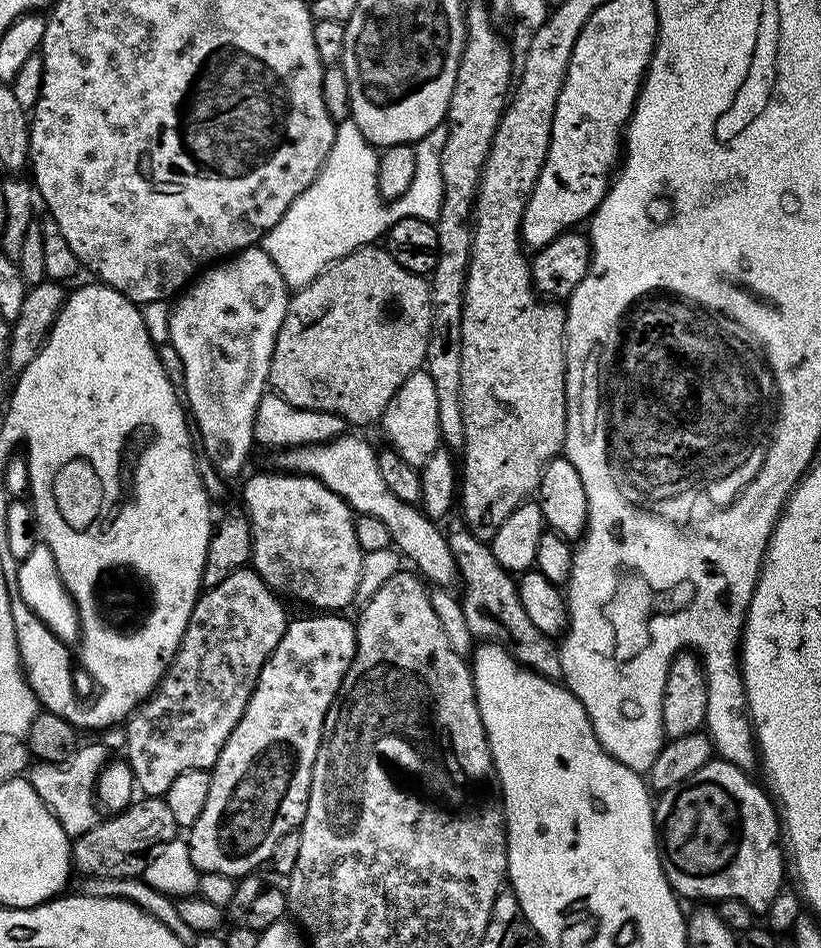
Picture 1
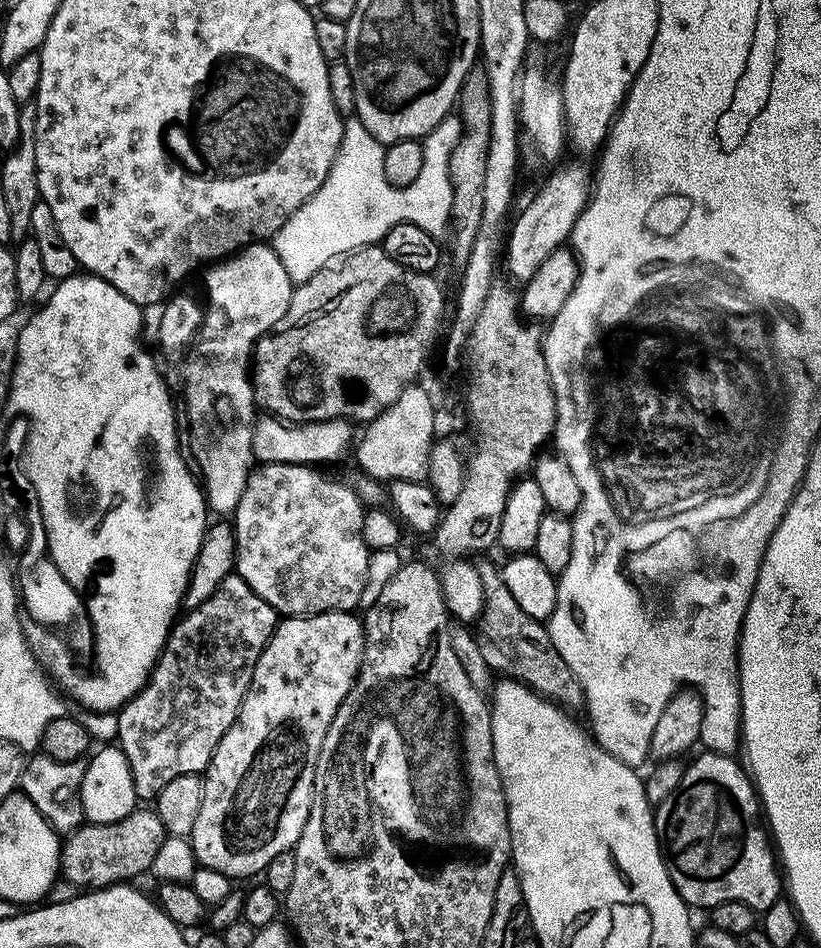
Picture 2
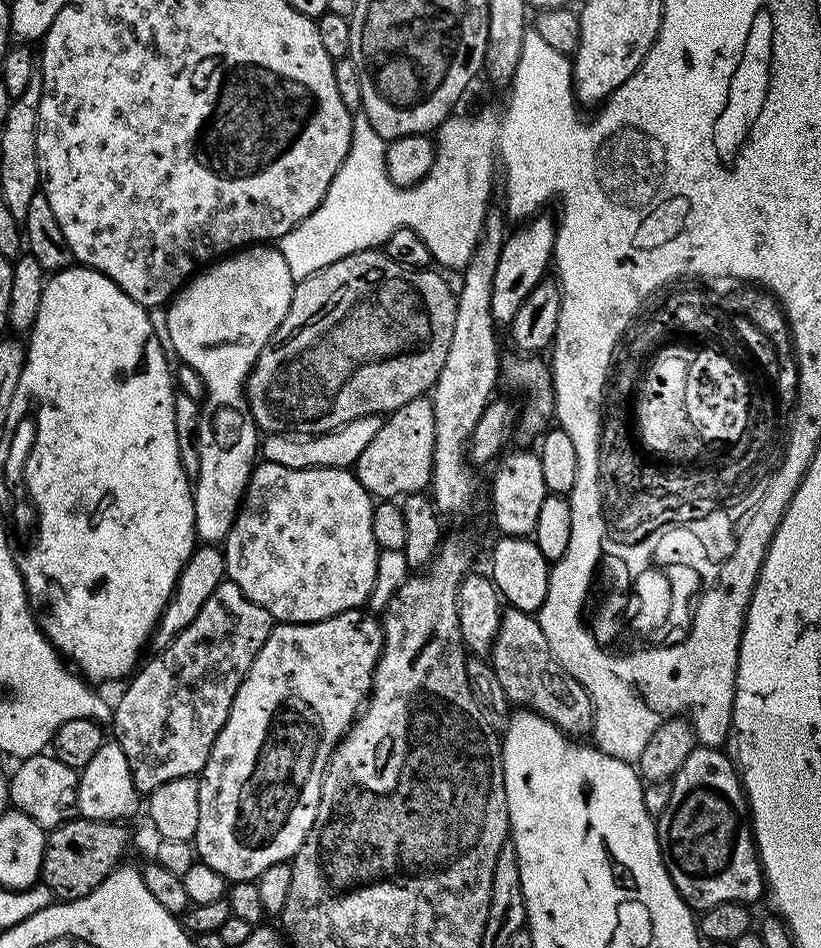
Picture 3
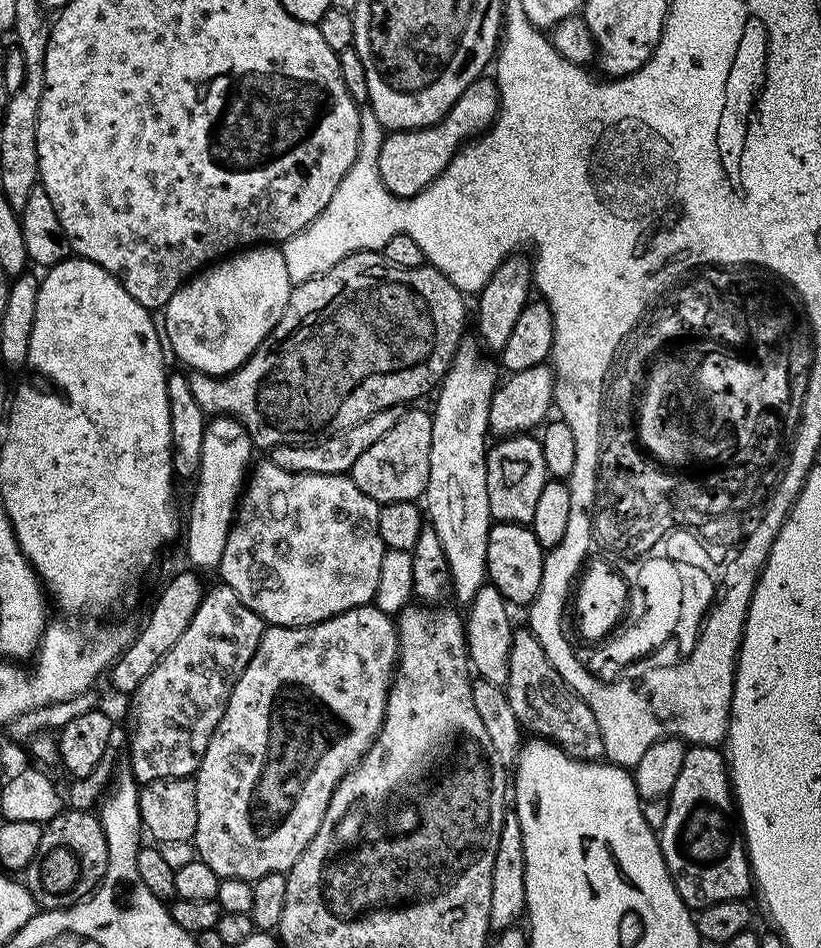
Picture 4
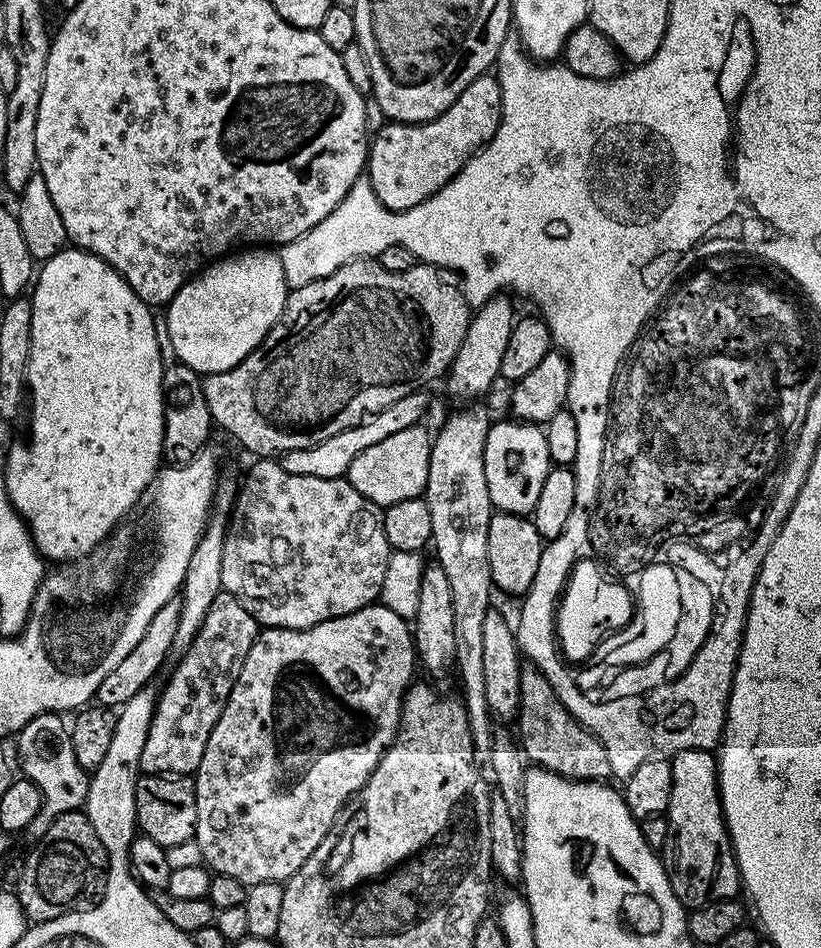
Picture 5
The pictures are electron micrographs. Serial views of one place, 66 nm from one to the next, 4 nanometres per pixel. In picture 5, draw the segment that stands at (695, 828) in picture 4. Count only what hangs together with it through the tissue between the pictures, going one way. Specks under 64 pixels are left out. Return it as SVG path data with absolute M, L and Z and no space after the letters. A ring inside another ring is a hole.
M687 748L675 753L670 760L674 786L666 813L668 833L662 849L664 868L674 894L691 910L711 900L730 900L742 892L740 863L732 848L724 807L720 804L718 787L718 760L711 751Z

